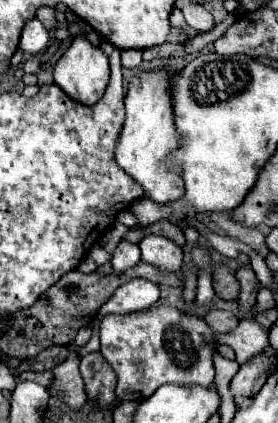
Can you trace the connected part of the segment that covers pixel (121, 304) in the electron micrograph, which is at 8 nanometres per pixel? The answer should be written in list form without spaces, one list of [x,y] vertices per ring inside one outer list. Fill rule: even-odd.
[[[132,278],[124,282],[112,298],[98,310],[94,319],[94,327],[90,340],[80,349],[79,357],[90,352],[98,352],[100,349],[99,325],[101,319],[108,314],[130,314],[130,312],[140,312],[150,308],[156,300],[160,298],[160,288],[146,280],[146,278]]]

